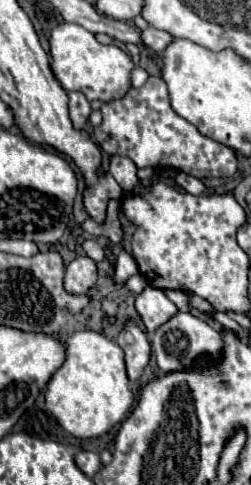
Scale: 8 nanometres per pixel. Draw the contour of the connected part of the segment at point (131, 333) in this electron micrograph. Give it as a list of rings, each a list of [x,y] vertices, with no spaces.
[[[127,323],[127,327],[117,337],[117,343],[125,351],[125,365],[127,365],[129,381],[137,381],[149,363],[151,347],[149,347],[147,335],[133,323]]]

